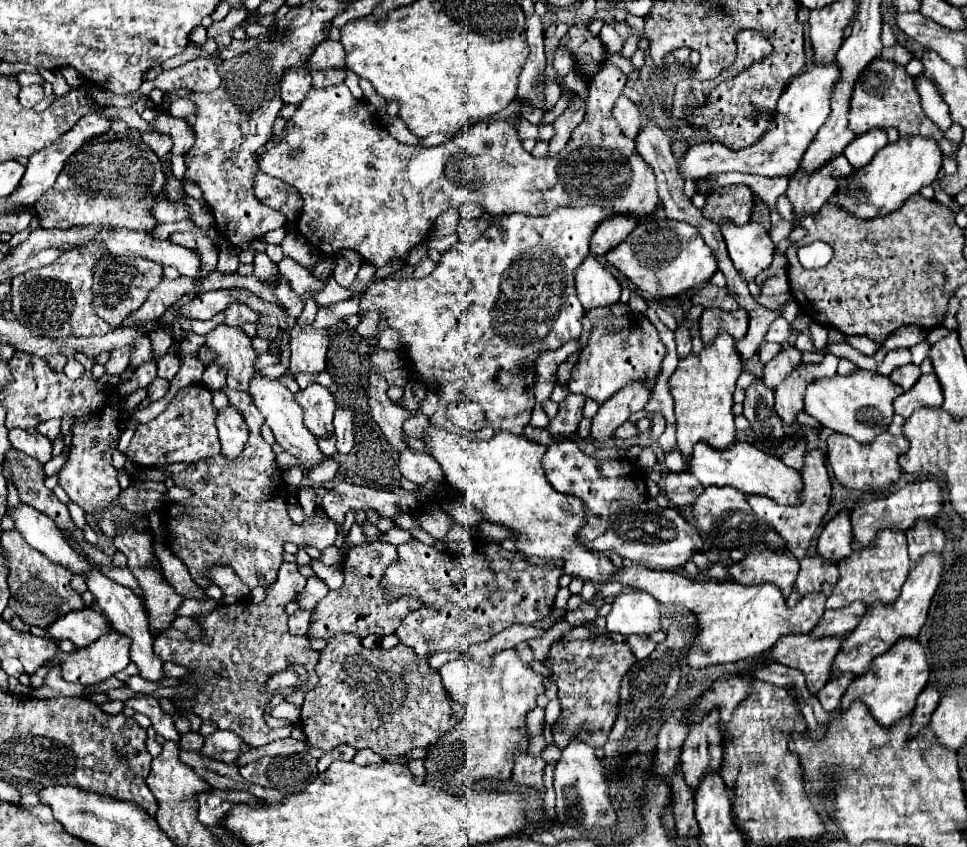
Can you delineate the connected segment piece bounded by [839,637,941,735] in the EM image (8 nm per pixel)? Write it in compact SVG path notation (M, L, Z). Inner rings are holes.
M905 637L905 639L897 641L887 653L873 659L873 665L869 667L869 673L863 673L861 677L857 677L847 687L839 709L847 709L853 699L861 697L863 703L873 713L873 717L881 725L893 725L895 721L899 721L901 717L909 715L915 709L911 713L913 715L911 735L917 735L931 721L933 709L937 709L939 699L941 699L941 693L933 685L927 685L927 681L929 681L929 663L927 663L927 657L925 657L925 649L923 649L919 639ZM917 695L919 695L919 699L917 699ZM915 701L917 701L917 707L915 707Z

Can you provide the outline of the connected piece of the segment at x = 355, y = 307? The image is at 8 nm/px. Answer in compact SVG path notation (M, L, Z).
M364 292L357 293L352 299L336 304L320 307L317 311L313 326L317 329L333 326L341 322L344 317L359 313L360 299Z

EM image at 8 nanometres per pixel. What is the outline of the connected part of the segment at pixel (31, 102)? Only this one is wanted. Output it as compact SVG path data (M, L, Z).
M29 85L29 87L21 87L21 91L19 91L19 103L23 107L31 109L41 99L43 99L43 85Z

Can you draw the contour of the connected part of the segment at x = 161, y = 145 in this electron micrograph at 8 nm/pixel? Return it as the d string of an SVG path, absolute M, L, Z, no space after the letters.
M151 131L151 133L141 133L141 139L157 153L157 157L163 161L165 155L171 151L173 147L173 141L169 135L163 135L163 133L157 133L157 131Z

